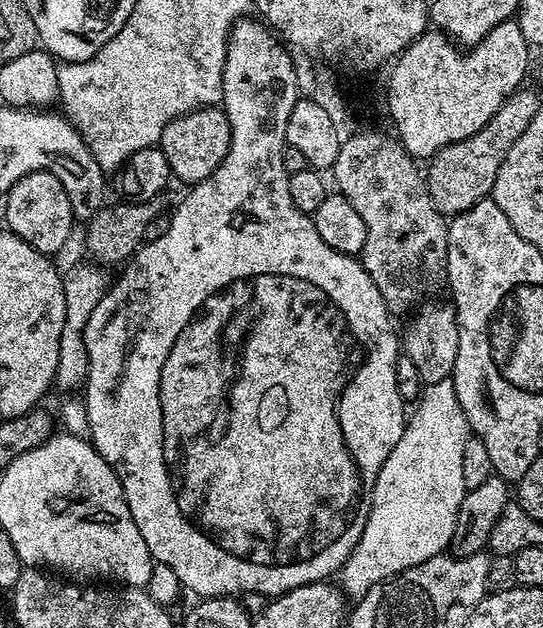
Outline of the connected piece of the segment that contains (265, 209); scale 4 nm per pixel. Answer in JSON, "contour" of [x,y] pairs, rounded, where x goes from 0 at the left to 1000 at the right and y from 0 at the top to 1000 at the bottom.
{"contour":[[[449,27],[438,30],[427,40],[418,57],[418,96],[414,97],[414,110],[411,111],[411,162],[407,169],[416,177],[418,191],[425,201],[425,236],[414,250],[414,256],[407,256],[407,263],[378,288],[357,293],[346,303],[352,306],[339,314],[337,325],[313,344],[315,357],[311,358],[311,365],[297,377],[265,385],[256,398],[249,401],[239,417],[221,430],[228,432],[221,435],[219,446],[214,451],[210,446],[199,455],[197,470],[186,473],[179,492],[171,492],[171,505],[164,505],[164,518],[157,518],[157,530],[153,532],[157,537],[157,556],[164,568],[164,588],[160,589],[160,607],[157,611],[157,624],[160,623],[157,640],[160,645],[160,662],[164,664],[164,683],[168,685],[166,704],[171,707],[175,717],[182,720],[182,726],[212,748],[212,758],[217,760],[219,771],[227,775],[227,790],[238,804],[238,817],[245,817],[245,830],[252,830],[252,842],[260,842],[260,855],[267,855],[267,868],[274,868],[274,881],[278,882],[280,892],[285,896],[308,900],[319,906],[326,912],[326,919],[335,928],[335,933],[344,941],[348,938],[355,946],[366,947],[359,951],[444,951],[460,941],[471,941],[494,951],[512,951],[571,928],[597,927],[599,922],[599,916],[593,916],[587,906],[573,906],[554,914],[554,906],[547,900],[510,900],[508,903],[497,903],[495,900],[473,900],[466,893],[451,893],[444,887],[436,887],[429,881],[422,881],[414,874],[400,869],[350,826],[343,826],[337,822],[333,811],[326,804],[322,779],[315,774],[315,752],[309,750],[308,736],[300,726],[300,659],[297,658],[297,639],[293,637],[293,602],[297,600],[297,588],[304,581],[304,568],[311,568],[311,556],[319,556],[319,543],[326,543],[330,532],[344,522],[344,516],[352,513],[352,508],[359,503],[359,497],[365,495],[376,476],[387,473],[403,459],[420,457],[425,451],[433,451],[438,444],[457,444],[468,438],[530,438],[532,441],[554,441],[562,447],[576,447],[576,454],[584,454],[584,460],[597,463],[624,487],[639,513],[639,525],[648,541],[656,548],[669,546],[669,580],[656,591],[652,586],[650,596],[639,605],[637,616],[624,624],[621,631],[621,653],[632,701],[650,728],[650,734],[657,740],[657,747],[665,753],[670,777],[681,779],[691,774],[694,753],[702,753],[702,740],[709,740],[709,734],[716,734],[716,721],[724,721],[726,712],[731,710],[731,702],[738,702],[738,689],[746,683],[751,664],[751,656],[748,653],[742,654],[746,639],[731,619],[731,588],[727,586],[738,564],[738,540],[731,527],[727,533],[727,521],[720,516],[726,514],[724,503],[715,498],[709,479],[702,479],[702,467],[694,467],[694,454],[687,454],[687,441],[680,441],[680,435],[669,427],[667,417],[656,408],[621,403],[621,396],[606,396],[606,390],[599,390],[599,384],[591,384],[591,371],[584,371],[578,347],[562,339],[554,339],[554,333],[547,333],[547,326],[540,326],[540,312],[532,309],[532,274],[525,269],[521,237],[529,232],[525,199],[532,193],[532,180],[540,180],[543,159],[552,156],[554,151],[554,145],[551,145],[552,127],[545,121],[540,94],[529,89],[530,76],[516,67],[508,51],[501,49],[490,37],[479,33],[475,29],[470,29],[471,32],[462,29]]]}

